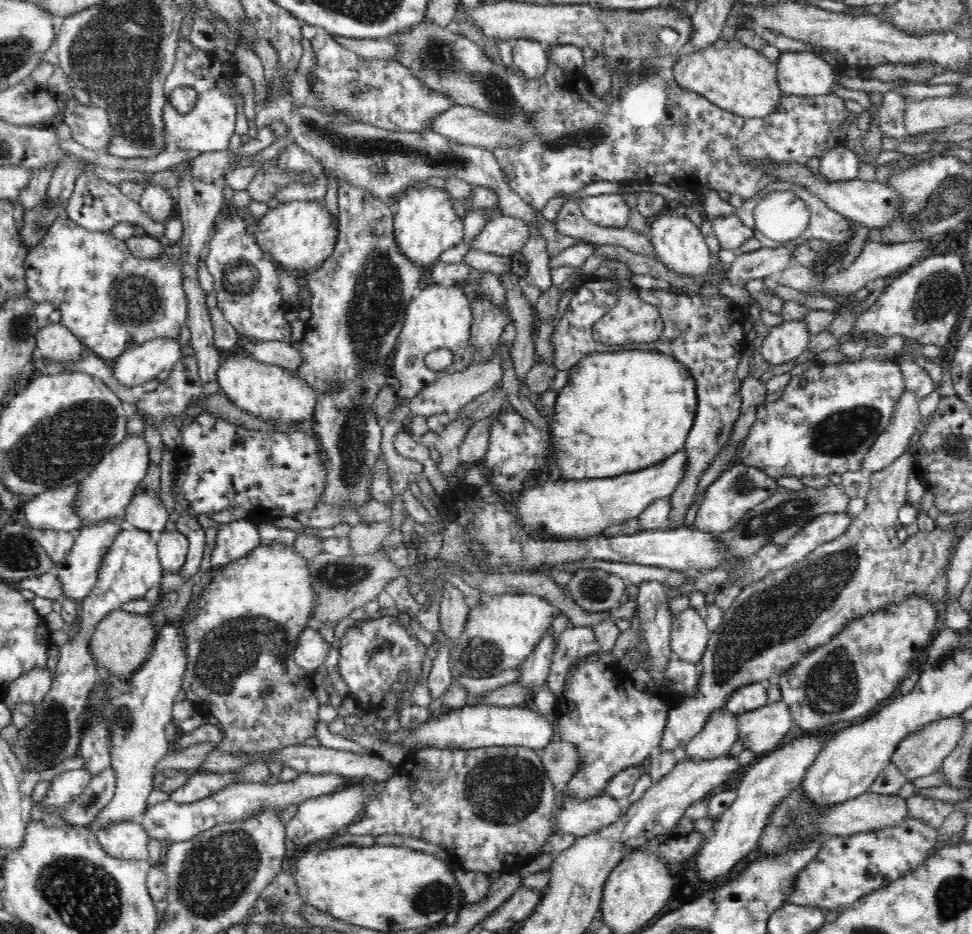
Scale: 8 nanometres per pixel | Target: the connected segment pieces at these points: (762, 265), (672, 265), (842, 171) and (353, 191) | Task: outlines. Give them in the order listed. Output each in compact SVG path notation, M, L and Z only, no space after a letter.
M792 243L778 248L762 248L750 252L736 253L732 267L726 272L728 279L716 286L724 297L730 297L734 303L747 305L752 300L744 285L750 280L778 276L793 258Z
M673 212L661 216L651 225L651 236L655 255L670 272L690 277L703 277L710 273L713 266L712 253L701 228L696 227L688 217L678 217Z
M845 143L826 150L820 160L819 172L830 180L852 180L858 176L860 159Z
M340 181L338 187L337 197L339 198L339 226L338 226L338 238L336 240L335 248L333 254L322 264L322 266L316 268L314 272L308 275L309 288L312 294L311 298L311 317L310 320L305 324L305 334L297 342L296 349L300 351L300 357L302 357L302 362L295 371L296 377L304 379L314 392L316 393L316 406L314 408L314 414L312 414L312 434L318 439L320 443L320 448L324 455L324 469L326 472L325 477L325 488L323 494L321 495L320 504L323 506L334 507L341 512L341 524L344 523L342 519L342 514L346 512L352 512L352 509L356 509L360 512L360 508L368 506L372 502L371 494L371 471L381 454L381 438L383 435L382 427L379 425L377 416L375 415L373 404L380 392L382 386L388 383L388 376L386 376L386 360L390 358L390 354L394 354L396 345L398 344L398 339L405 323L405 314L409 305L409 302L416 297L421 288L420 276L421 269L415 266L402 252L400 247L397 247L394 239L393 233L393 218L395 206L393 202L374 199L372 195L368 195L366 191L358 187L354 187L348 183L348 181Z

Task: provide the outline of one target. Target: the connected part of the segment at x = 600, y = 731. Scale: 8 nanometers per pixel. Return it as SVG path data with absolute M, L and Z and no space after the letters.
M598 652L576 658L568 666L563 690L557 698L554 710L560 734L554 740L574 745L580 755L578 770L564 788L565 798L581 801L603 795L613 776L628 767L640 765L648 756L658 751L668 720L668 712L674 704L676 702L663 696L661 691L645 693L638 690L632 684L628 672L604 663Z

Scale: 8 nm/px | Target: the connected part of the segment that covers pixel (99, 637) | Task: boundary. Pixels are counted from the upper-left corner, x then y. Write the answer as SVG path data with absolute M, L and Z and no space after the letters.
M123 609L113 611L97 624L89 644L90 654L110 674L123 677L138 670L148 658L156 640L157 630L149 615L132 614Z

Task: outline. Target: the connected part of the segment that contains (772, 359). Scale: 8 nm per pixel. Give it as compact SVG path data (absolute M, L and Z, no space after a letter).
M804 319L782 321L768 330L760 351L770 366L790 362L808 349L811 334Z

